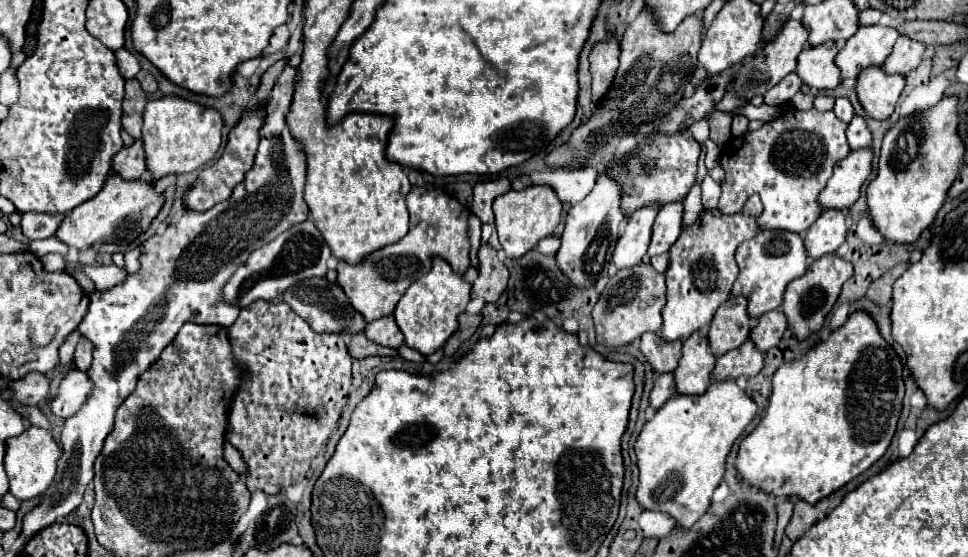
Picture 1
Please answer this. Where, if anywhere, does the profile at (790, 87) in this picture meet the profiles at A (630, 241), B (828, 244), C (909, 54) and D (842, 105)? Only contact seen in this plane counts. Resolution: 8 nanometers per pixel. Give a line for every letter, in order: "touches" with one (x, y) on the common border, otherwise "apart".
A: apart
B: apart
C: apart
D: apart

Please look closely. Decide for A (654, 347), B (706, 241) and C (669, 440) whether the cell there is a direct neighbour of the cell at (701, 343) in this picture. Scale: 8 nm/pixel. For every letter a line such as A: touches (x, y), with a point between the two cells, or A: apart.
A: touches (678, 357)
B: touches (694, 332)
C: touches (694, 395)

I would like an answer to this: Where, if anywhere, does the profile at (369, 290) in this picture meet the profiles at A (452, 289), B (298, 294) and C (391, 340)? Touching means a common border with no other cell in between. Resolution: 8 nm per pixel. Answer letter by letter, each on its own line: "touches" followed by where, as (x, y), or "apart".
A: touches (425, 275)
B: touches (351, 303)
C: touches (379, 318)

